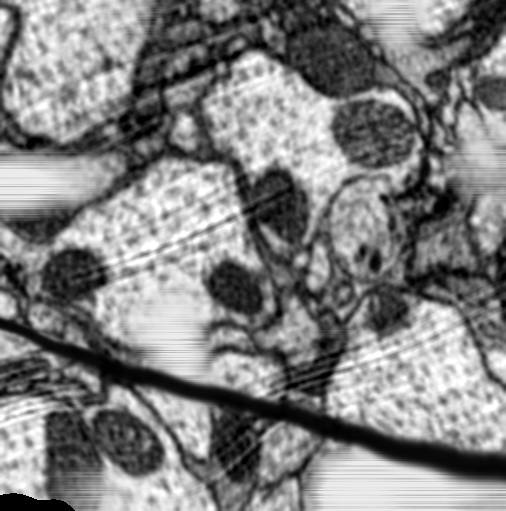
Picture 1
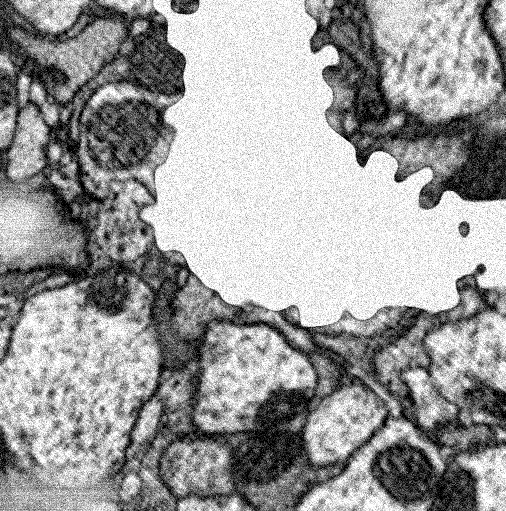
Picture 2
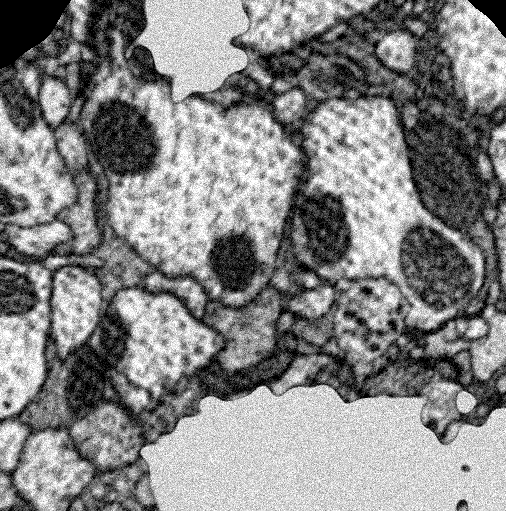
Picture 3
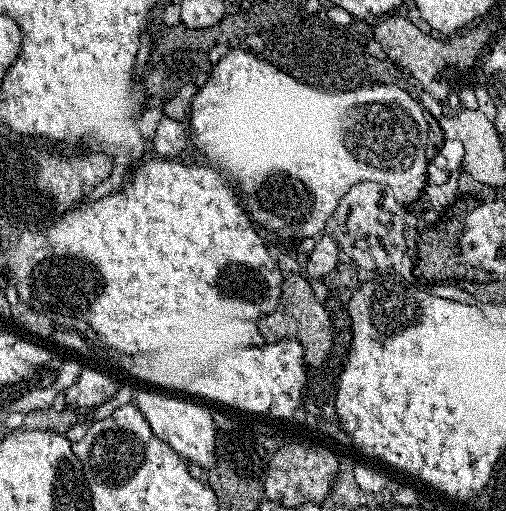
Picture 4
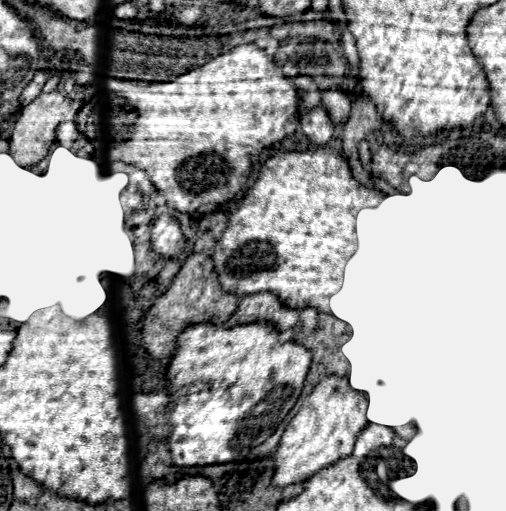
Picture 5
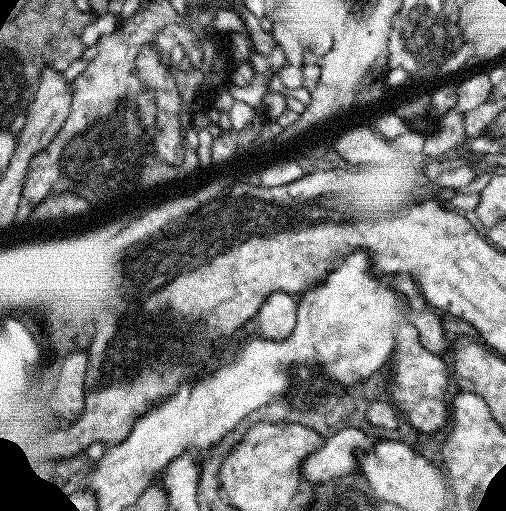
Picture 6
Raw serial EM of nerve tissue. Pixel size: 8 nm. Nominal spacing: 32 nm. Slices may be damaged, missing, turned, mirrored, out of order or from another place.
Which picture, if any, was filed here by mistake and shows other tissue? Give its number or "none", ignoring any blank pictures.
6

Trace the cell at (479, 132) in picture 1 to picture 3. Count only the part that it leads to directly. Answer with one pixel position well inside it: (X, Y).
(489, 353)

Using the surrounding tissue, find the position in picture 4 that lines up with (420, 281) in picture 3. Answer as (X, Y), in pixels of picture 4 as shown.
(377, 158)

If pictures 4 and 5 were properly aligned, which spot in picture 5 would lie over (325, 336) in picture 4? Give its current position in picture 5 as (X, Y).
(154, 328)

